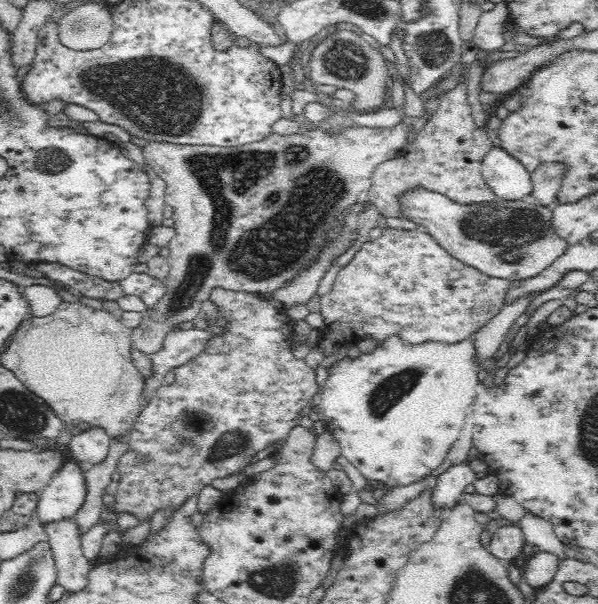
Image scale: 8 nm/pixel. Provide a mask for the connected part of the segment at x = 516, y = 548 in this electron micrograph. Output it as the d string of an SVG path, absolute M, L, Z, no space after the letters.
M517 523L497 527L489 539L489 551L507 562L513 562L521 555L523 545L525 538Z

